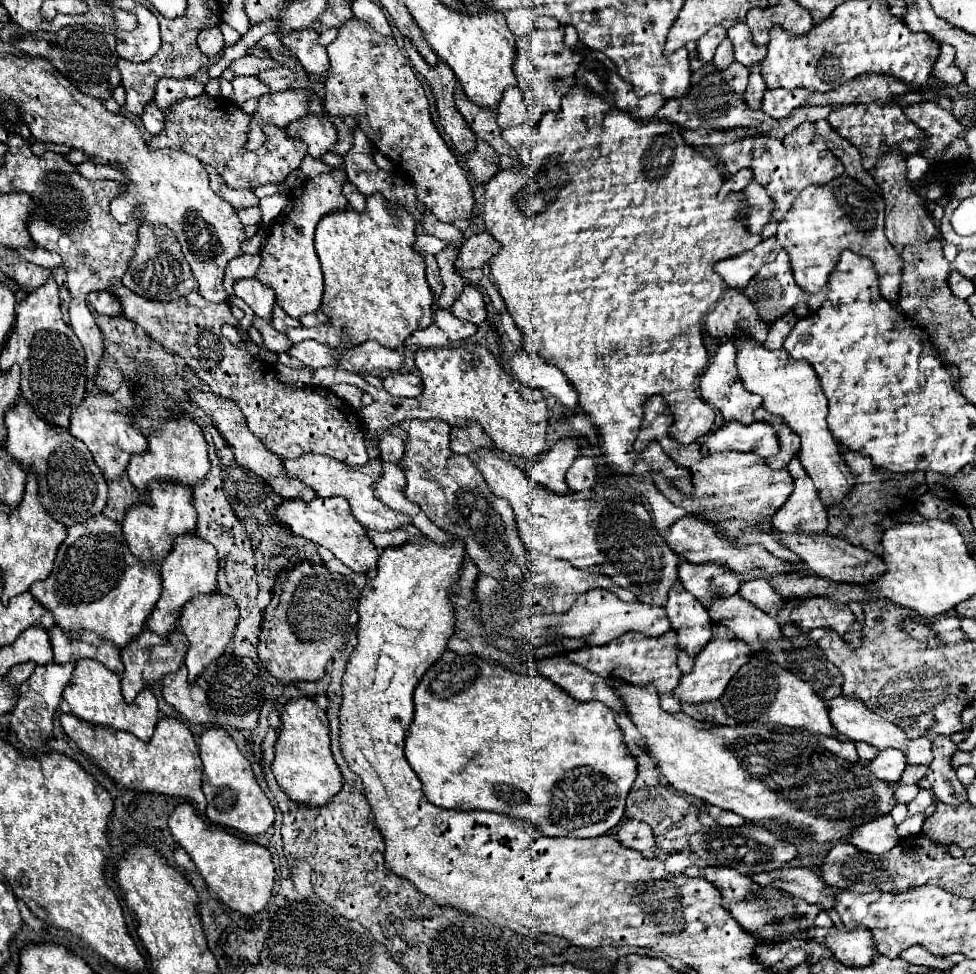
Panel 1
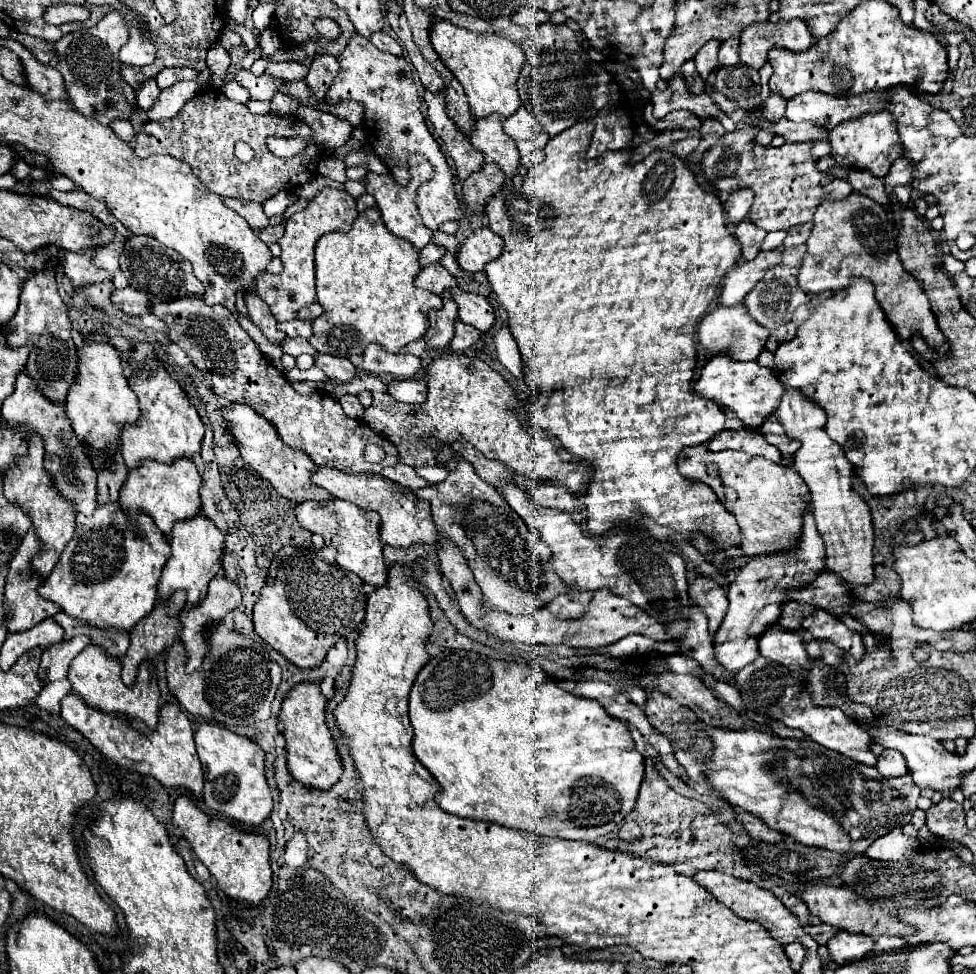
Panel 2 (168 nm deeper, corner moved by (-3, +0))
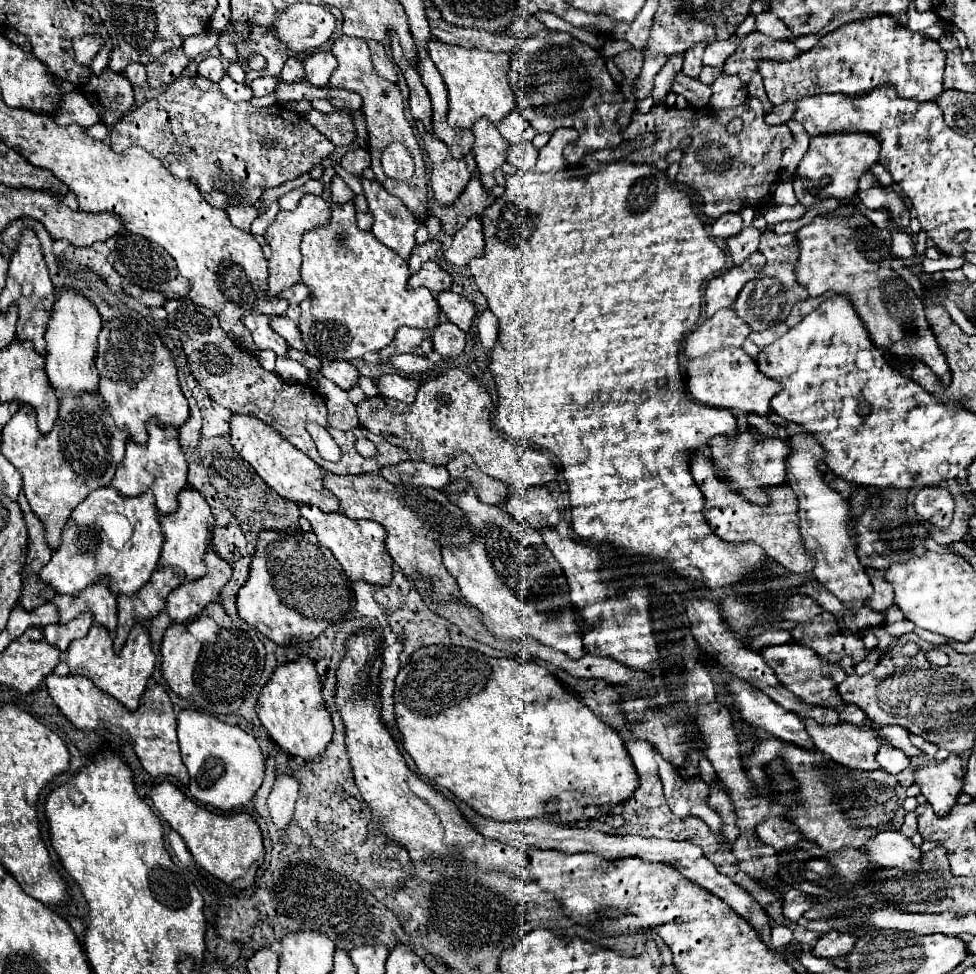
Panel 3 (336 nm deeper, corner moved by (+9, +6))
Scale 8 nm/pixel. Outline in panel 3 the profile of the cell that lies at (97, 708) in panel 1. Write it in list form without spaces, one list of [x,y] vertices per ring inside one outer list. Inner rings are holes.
[[[92,625],[86,637],[70,643],[66,663],[68,663],[72,675],[88,677],[104,693],[118,699],[130,711],[136,711],[138,703],[140,703],[140,695],[144,693],[146,683],[148,683],[148,679],[150,679],[150,675],[154,671],[156,657],[154,657],[152,649],[150,649],[150,637],[148,637],[148,631],[144,629],[144,625],[136,625],[130,631],[128,641],[124,645],[124,649],[120,651],[120,655],[116,655],[114,649],[112,649],[112,635],[106,633],[104,627]]]

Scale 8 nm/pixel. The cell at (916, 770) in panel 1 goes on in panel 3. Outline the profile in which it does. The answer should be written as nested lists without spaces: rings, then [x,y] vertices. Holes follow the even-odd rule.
[[[776,737],[762,739],[762,745],[754,745],[744,757],[742,765],[746,777],[750,779],[754,791],[766,797],[770,803],[778,803],[778,793],[772,787],[772,779],[766,773],[766,765],[774,759],[782,759],[792,781],[796,783],[798,805],[784,805],[784,817],[798,827],[798,833],[820,845],[824,851],[838,851],[842,847],[862,849],[864,843],[880,831],[898,831],[904,819],[904,799],[906,787],[912,785],[912,771],[904,769],[898,775],[888,775],[886,771],[850,771],[850,767],[840,767],[828,755],[816,751],[806,751],[794,747]]]

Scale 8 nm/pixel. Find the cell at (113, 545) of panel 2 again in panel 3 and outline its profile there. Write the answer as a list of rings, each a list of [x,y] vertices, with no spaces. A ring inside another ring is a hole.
[[[114,487],[94,489],[70,515],[62,543],[42,567],[40,579],[60,595],[78,595],[102,579],[108,579],[108,587],[116,595],[136,593],[156,571],[162,543],[152,493],[124,497]]]

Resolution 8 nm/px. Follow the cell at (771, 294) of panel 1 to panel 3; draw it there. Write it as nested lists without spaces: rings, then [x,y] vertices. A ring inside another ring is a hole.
[[[764,231],[762,239],[760,239],[760,251],[766,257],[766,265],[760,271],[760,277],[746,283],[746,287],[742,287],[742,291],[738,293],[738,299],[734,301],[734,311],[754,331],[762,331],[762,329],[782,323],[790,315],[790,309],[796,301],[808,299],[808,291],[804,287],[800,287],[794,277],[794,265],[798,259],[796,235],[794,233],[776,235],[774,231]]]

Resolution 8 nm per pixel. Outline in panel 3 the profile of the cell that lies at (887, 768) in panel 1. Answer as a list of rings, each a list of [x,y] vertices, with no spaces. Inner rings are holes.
[[[884,743],[876,755],[876,761],[880,763],[880,767],[886,771],[886,773],[900,773],[908,767],[910,759],[896,747]]]

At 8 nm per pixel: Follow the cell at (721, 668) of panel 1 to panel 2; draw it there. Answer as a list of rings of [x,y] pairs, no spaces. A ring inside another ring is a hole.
[[[806,511],[802,537],[800,537],[796,549],[786,551],[786,553],[774,553],[774,555],[750,559],[738,571],[734,583],[730,583],[730,587],[728,587],[730,607],[726,611],[726,617],[724,617],[718,633],[714,635],[713,645],[718,663],[724,669],[728,669],[732,675],[736,675],[748,663],[752,663],[760,655],[758,645],[756,645],[758,637],[778,623],[778,619],[782,615],[782,605],[792,601],[790,593],[810,585],[818,577],[818,571],[822,571],[822,569],[824,569],[822,537],[818,537],[812,511]]]

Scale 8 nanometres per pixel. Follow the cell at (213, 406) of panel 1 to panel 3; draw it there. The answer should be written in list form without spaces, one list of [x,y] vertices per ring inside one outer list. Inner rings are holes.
[[[232,415],[228,421],[228,433],[230,443],[236,449],[236,453],[246,459],[254,471],[264,479],[264,483],[274,489],[280,497],[286,497],[294,503],[308,503],[316,505],[322,511],[342,511],[338,499],[322,487],[324,471],[302,451],[294,449],[292,445],[274,431],[274,427],[266,427],[260,419],[248,417],[248,415]]]

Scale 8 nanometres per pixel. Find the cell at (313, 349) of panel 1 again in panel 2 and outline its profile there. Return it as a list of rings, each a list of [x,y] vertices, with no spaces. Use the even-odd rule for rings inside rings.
[[[316,355],[316,367],[320,367],[330,379],[336,381],[350,381],[356,377],[356,367],[350,363],[350,359],[330,357],[330,355]]]

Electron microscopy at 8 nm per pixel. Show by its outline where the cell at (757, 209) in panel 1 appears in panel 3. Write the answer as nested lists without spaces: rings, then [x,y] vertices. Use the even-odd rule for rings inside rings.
[[[744,227],[738,235],[726,239],[734,263],[740,265],[748,255],[758,251],[758,241],[760,241],[760,231],[756,227]]]

